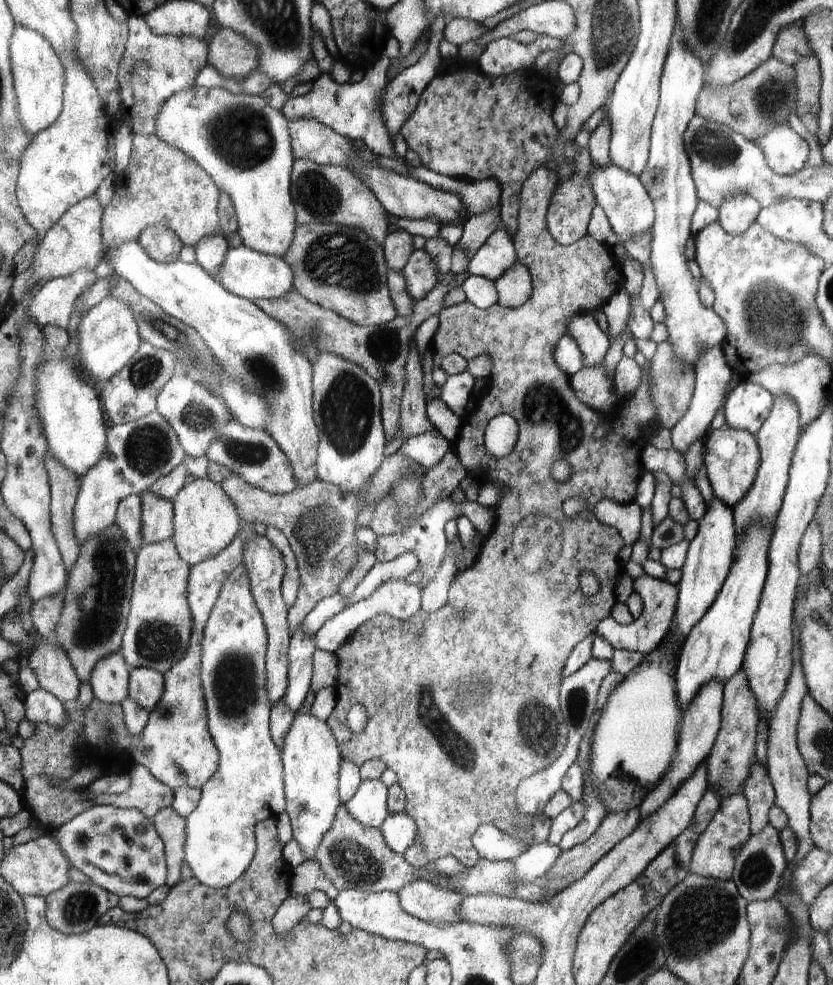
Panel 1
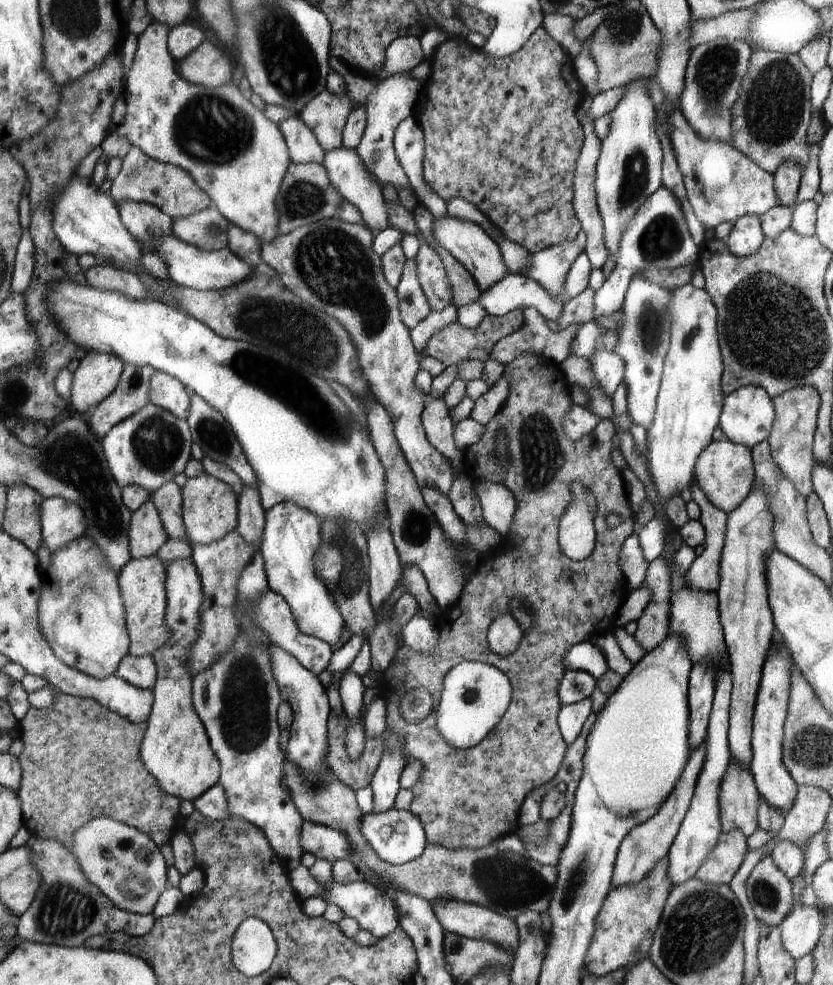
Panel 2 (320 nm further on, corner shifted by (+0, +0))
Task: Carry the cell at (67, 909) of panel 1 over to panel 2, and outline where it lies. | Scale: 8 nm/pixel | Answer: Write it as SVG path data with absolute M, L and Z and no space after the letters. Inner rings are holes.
M31 835L26 846L34 853L34 864L42 874L42 884L31 907L19 916L16 924L16 937L19 940L76 948L84 946L86 940L96 934L120 931L139 937L152 930L155 916L118 908L102 890L98 890L97 885L91 884L79 860L67 845L56 839Z

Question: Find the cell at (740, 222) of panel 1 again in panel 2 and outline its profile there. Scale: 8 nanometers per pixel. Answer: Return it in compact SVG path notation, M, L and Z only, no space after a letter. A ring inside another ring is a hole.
M744 215L733 224L726 244L730 252L737 257L749 257L759 251L765 238L761 220L754 215Z

